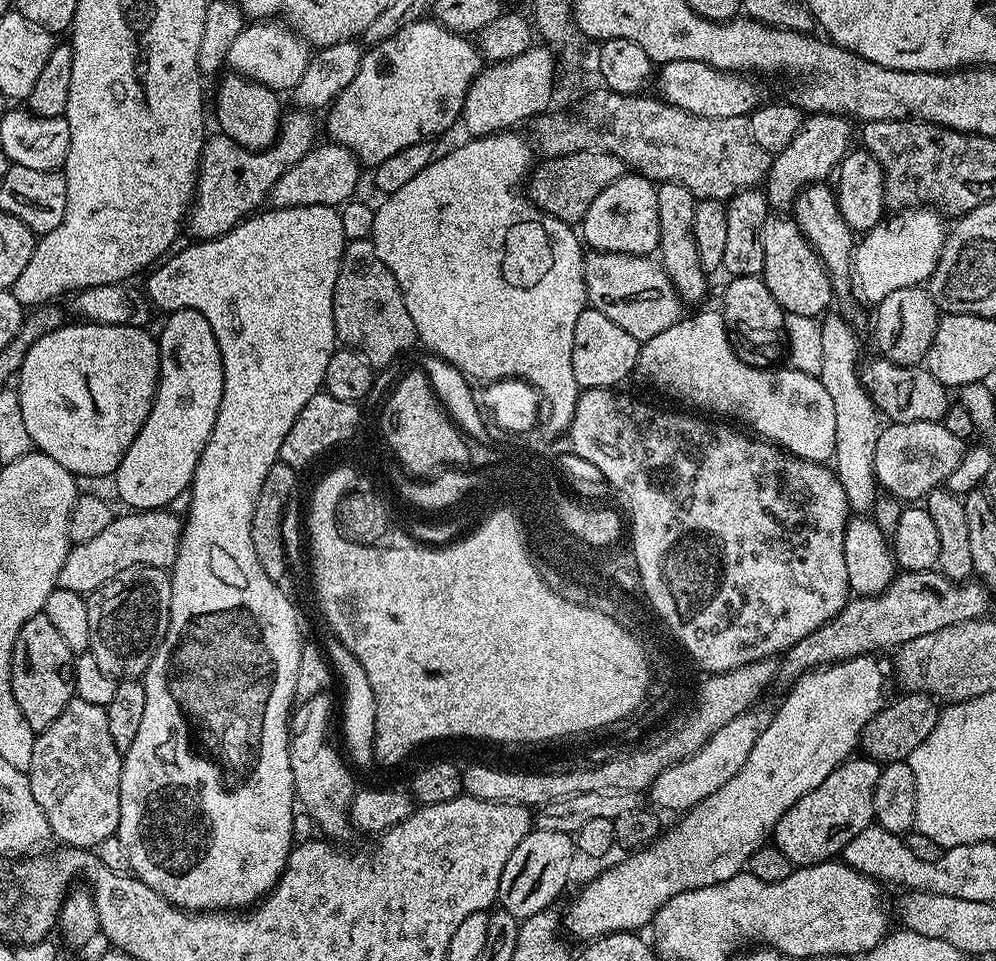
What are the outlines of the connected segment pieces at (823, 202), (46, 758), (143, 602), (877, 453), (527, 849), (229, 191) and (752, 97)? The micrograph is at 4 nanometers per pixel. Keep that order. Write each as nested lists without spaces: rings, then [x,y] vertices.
[[[831,183],[807,184],[792,203],[790,215],[802,230],[804,237],[810,242],[812,249],[828,271],[832,283],[832,295],[837,301],[853,299],[852,287],[852,253],[858,243],[852,228],[846,226],[842,214],[838,210],[836,190]]]
[[[73,698],[58,714],[58,718],[54,718],[54,722],[50,722],[50,726],[46,726],[46,730],[37,735],[28,781],[30,790],[34,790],[34,799],[38,801],[38,806],[42,806],[42,814],[46,814],[52,836],[60,839],[61,845],[95,850],[98,842],[116,834],[120,817],[120,779],[123,765],[122,754],[114,746],[114,738],[110,738],[108,709],[105,706],[94,706],[94,702]]]
[[[131,568],[106,582],[98,590],[87,593],[86,618],[89,619],[89,644],[98,666],[117,678],[140,678],[150,666],[150,658],[158,650],[162,638],[168,629],[170,618],[170,590],[172,581],[163,568]]]
[[[943,422],[889,423],[881,427],[874,446],[874,470],[877,485],[887,495],[901,502],[920,502],[928,493],[941,487],[944,479],[964,460],[965,441],[954,437]]]
[[[541,828],[527,832],[522,842],[514,846],[514,854],[510,854],[502,869],[502,882],[496,895],[499,907],[514,914],[514,918],[521,922],[539,912],[549,911],[552,903],[563,894],[572,876],[572,859],[577,856],[576,845],[569,833]]]
[[[295,110],[296,112],[285,111],[280,121],[280,134],[276,143],[261,152],[255,152],[249,148],[231,140],[223,134],[209,135],[204,141],[204,149],[200,155],[200,171],[196,173],[196,191],[192,197],[190,211],[186,217],[186,228],[193,232],[197,241],[213,240],[222,234],[226,234],[233,226],[240,223],[245,216],[253,215],[261,207],[260,204],[269,199],[274,182],[278,180],[290,168],[298,162],[311,148],[316,147],[316,120],[311,111]]]
[[[675,60],[659,65],[654,76],[654,88],[659,99],[678,106],[702,118],[734,118],[748,116],[765,103],[764,88],[755,75],[718,70],[706,62]]]

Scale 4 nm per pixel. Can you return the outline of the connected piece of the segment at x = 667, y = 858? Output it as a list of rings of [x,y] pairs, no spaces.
[[[875,655],[855,656],[849,660],[839,660],[837,664],[825,664],[823,668],[814,668],[811,672],[805,672],[799,680],[791,685],[792,688],[788,692],[788,697],[780,704],[780,709],[772,712],[772,720],[766,726],[766,730],[762,730],[762,734],[758,738],[758,742],[754,742],[754,750],[750,750],[750,758],[746,758],[746,766],[742,766],[742,770],[738,770],[738,774],[734,774],[734,778],[730,778],[730,782],[726,782],[726,786],[718,786],[718,790],[714,790],[714,794],[710,794],[710,798],[706,798],[702,802],[698,802],[694,807],[688,809],[679,817],[680,820],[672,829],[665,831],[657,836],[653,844],[647,848],[633,851],[625,860],[617,862],[613,868],[605,870],[601,876],[596,876],[580,893],[576,896],[576,901],[568,908],[568,913],[563,913],[562,924],[565,929],[569,928],[576,936],[581,936],[584,942],[591,942],[599,937],[608,936],[612,932],[636,932],[644,930],[651,925],[654,917],[658,914],[658,910],[662,906],[666,906],[666,902],[670,898],[674,898],[678,894],[682,894],[686,890],[694,890],[695,888],[705,888],[706,886],[714,886],[718,882],[726,882],[730,878],[734,878],[748,866],[748,859],[754,854],[754,850],[763,848],[766,841],[775,833],[776,824],[782,818],[782,814],[786,814],[786,810],[790,810],[790,806],[794,806],[794,802],[798,802],[798,798],[805,796],[810,790],[814,790],[822,782],[826,782],[826,778],[831,772],[843,764],[845,760],[853,755],[852,751],[857,751],[860,743],[860,735],[864,732],[864,728],[870,722],[870,718],[874,718],[879,714],[881,708],[885,707],[884,691],[888,688],[888,680],[890,684],[890,672],[884,669],[884,664]]]

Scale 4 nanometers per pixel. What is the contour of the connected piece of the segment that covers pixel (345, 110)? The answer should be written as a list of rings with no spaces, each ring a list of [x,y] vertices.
[[[425,18],[398,30],[394,38],[371,45],[361,55],[360,69],[358,74],[354,74],[354,82],[350,82],[350,86],[346,86],[346,90],[342,90],[327,109],[327,139],[349,148],[361,165],[375,166],[406,150],[406,146],[422,144],[431,141],[431,136],[442,135],[455,120],[457,123],[461,119],[464,96],[482,67],[479,47],[468,40],[471,39],[467,35],[446,30],[435,19]]]

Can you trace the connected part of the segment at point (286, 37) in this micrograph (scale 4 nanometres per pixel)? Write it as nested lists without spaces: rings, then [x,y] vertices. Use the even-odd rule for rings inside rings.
[[[270,19],[245,23],[242,34],[238,34],[230,46],[226,64],[235,75],[245,76],[247,80],[273,88],[277,94],[284,94],[299,84],[302,74],[306,74],[309,59],[308,41],[292,31],[287,23]]]

